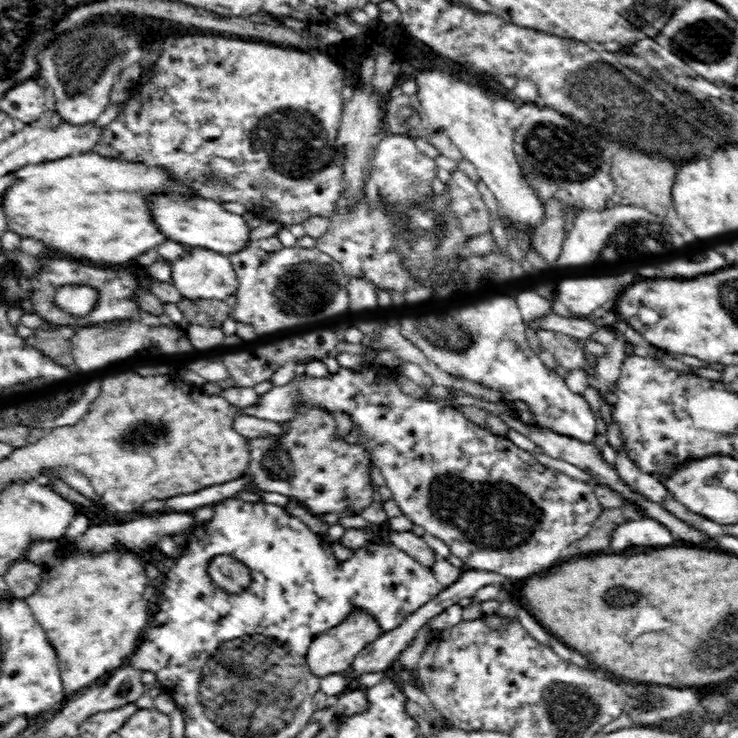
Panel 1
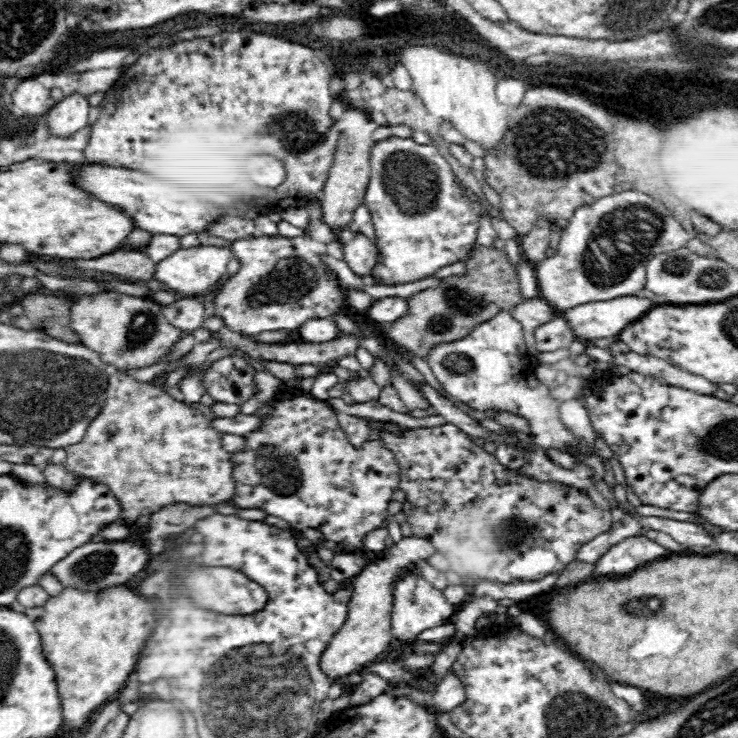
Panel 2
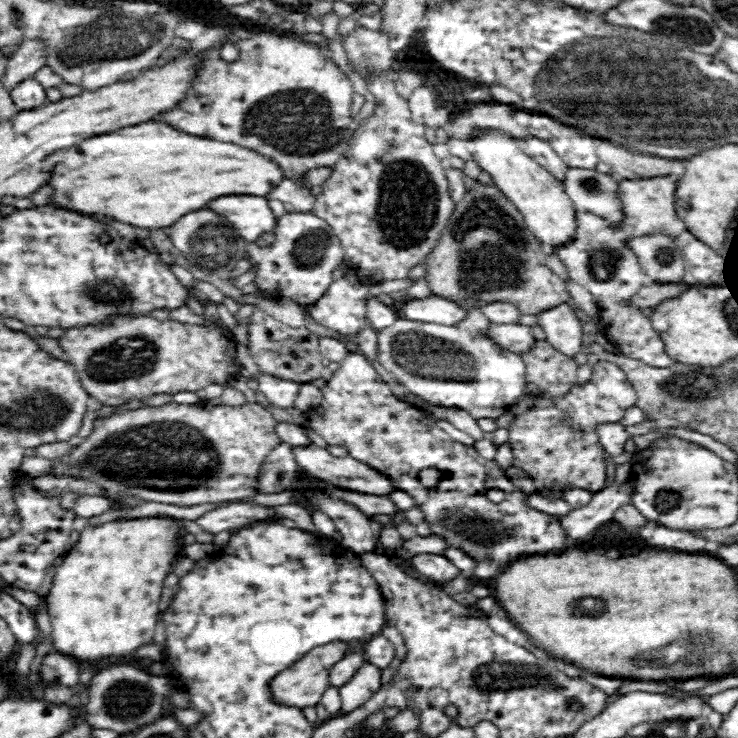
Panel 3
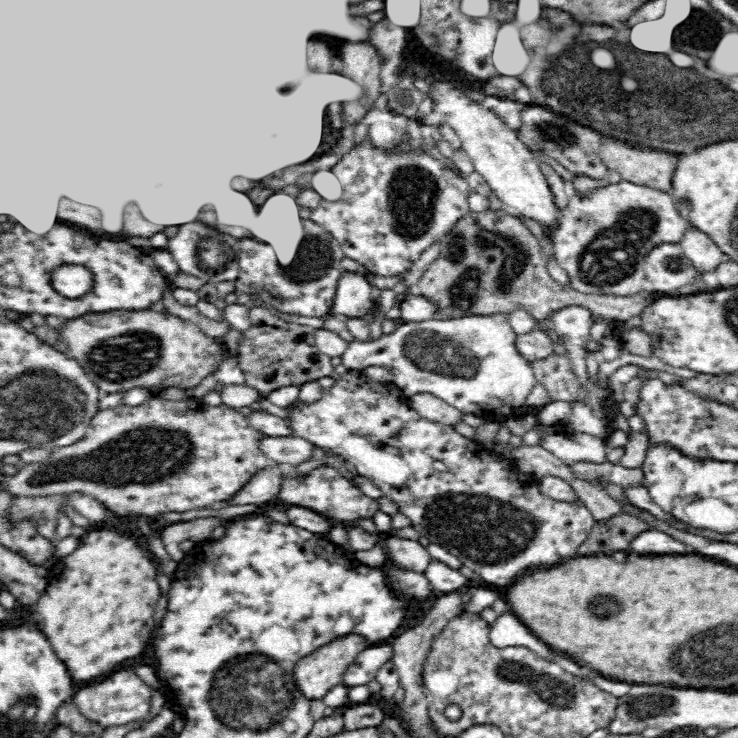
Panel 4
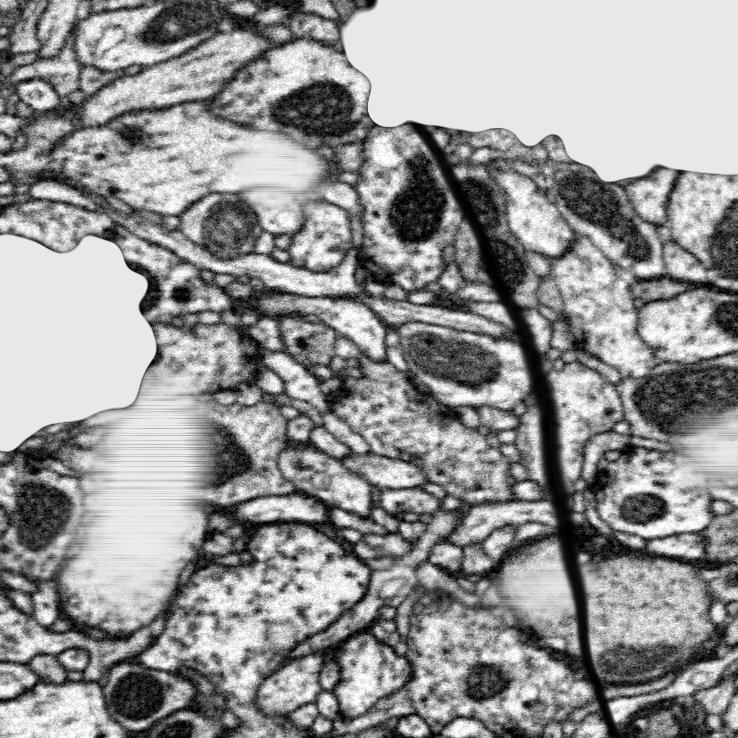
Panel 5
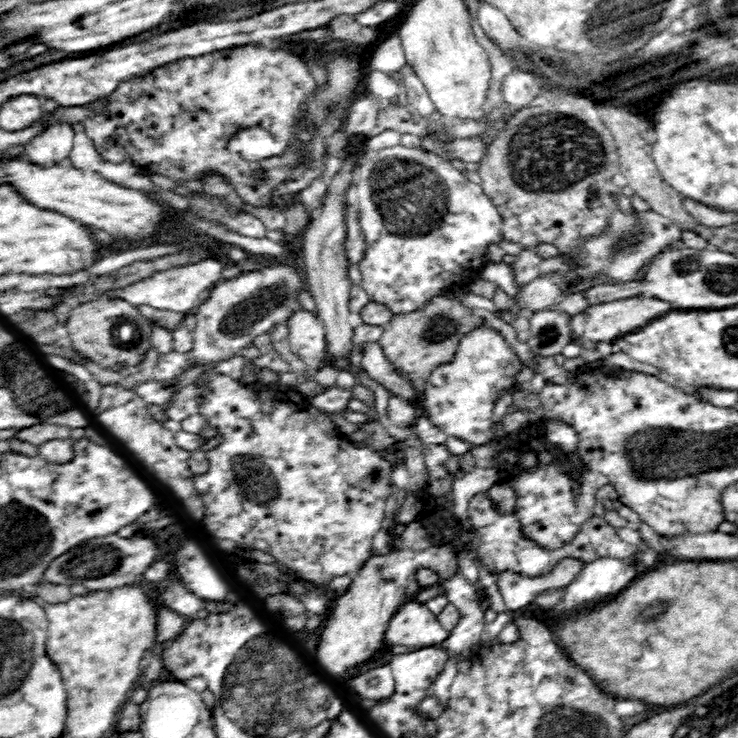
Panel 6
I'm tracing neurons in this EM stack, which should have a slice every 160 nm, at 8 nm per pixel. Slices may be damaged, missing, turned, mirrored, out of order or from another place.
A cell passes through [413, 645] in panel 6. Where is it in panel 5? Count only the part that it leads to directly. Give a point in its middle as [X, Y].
[237, 625]

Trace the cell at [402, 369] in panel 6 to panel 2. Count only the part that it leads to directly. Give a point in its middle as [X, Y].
[443, 315]

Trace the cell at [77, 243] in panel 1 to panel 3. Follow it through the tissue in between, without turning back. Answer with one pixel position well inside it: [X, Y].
[148, 176]

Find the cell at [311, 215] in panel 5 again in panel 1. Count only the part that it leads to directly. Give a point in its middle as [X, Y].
[301, 297]

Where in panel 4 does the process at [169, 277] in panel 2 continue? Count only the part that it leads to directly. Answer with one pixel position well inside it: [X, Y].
[200, 251]

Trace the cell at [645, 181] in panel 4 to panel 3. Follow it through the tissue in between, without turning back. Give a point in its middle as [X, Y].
[625, 165]

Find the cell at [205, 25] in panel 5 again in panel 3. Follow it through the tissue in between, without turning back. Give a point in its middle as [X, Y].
[91, 47]

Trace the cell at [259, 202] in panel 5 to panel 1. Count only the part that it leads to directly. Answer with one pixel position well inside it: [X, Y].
[197, 222]

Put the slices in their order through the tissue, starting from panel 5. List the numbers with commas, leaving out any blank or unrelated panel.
5, 3, 4, 1, 2, 6

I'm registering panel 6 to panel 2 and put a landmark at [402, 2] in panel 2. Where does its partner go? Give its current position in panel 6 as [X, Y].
[400, 4]

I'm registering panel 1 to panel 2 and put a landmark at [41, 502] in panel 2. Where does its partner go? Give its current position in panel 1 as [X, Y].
[37, 485]

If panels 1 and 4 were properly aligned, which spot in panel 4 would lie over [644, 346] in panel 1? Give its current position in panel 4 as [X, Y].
[648, 364]

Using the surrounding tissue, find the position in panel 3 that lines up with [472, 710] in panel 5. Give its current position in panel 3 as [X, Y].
[463, 713]

